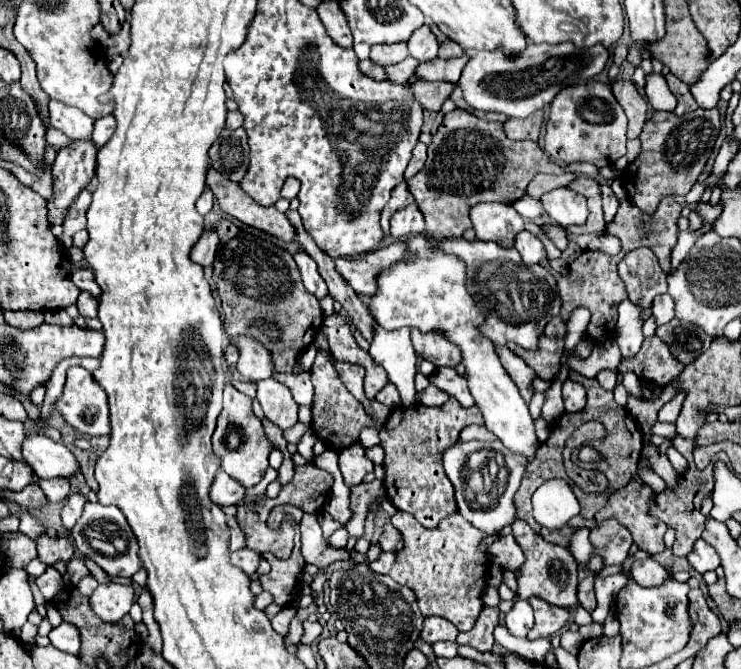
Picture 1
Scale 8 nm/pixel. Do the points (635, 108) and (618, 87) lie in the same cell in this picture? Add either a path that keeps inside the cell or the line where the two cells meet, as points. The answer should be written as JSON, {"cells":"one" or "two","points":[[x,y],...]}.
{"cells":"one","points":[[626,96]]}

